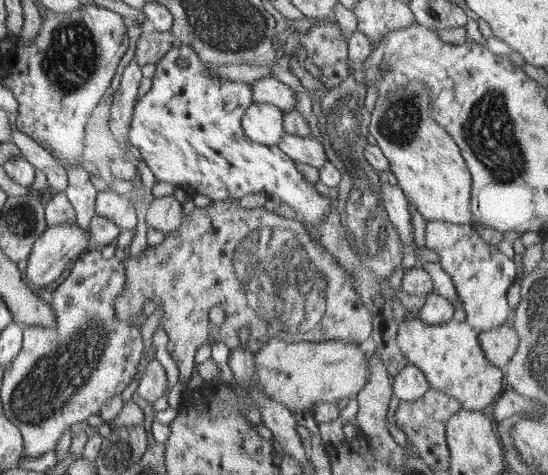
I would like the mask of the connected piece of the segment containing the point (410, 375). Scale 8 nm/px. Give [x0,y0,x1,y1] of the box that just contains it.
[391,363,429,401]

